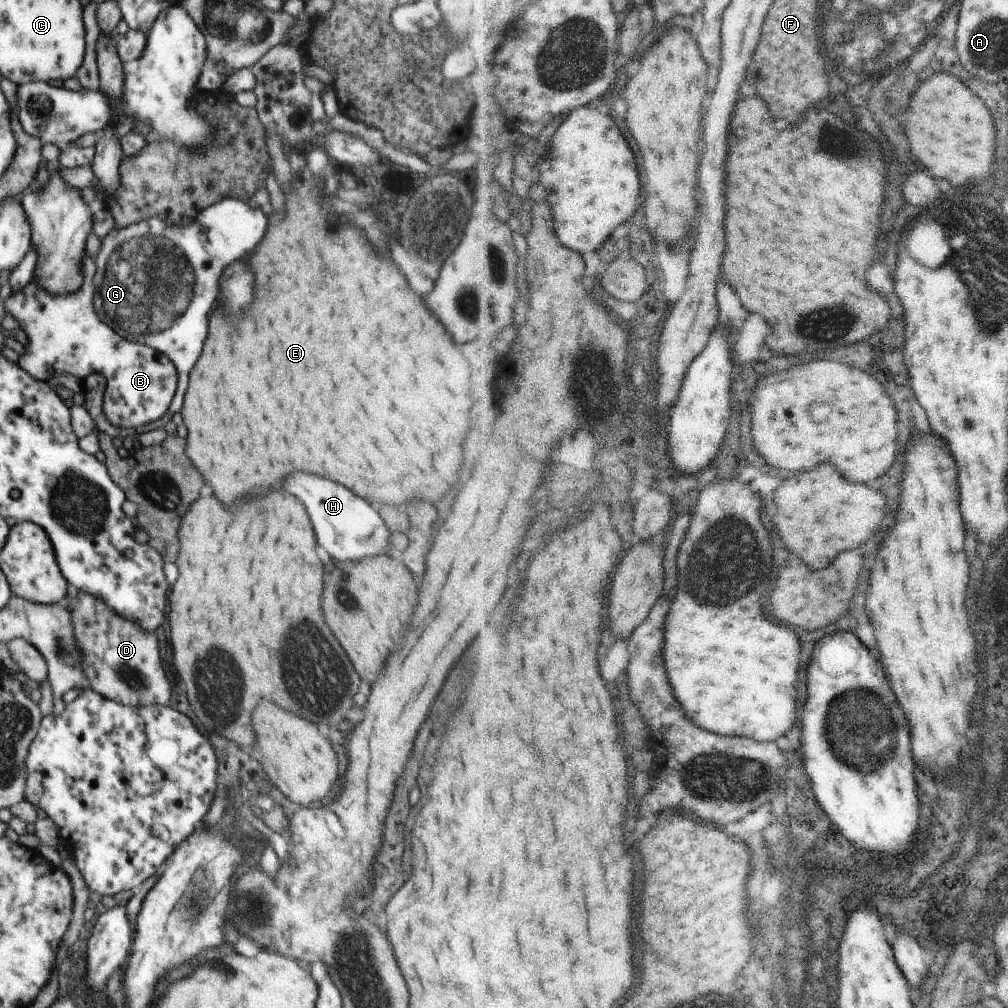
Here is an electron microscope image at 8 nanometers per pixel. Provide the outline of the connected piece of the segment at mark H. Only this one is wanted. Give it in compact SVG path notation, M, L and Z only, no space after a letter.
M306 472L290 474L284 480L284 488L304 502L316 532L316 540L328 550L334 560L346 562L391 552L388 548L390 531L378 514L376 505L370 505L366 497L356 496L352 490L338 482L332 482L330 478Z

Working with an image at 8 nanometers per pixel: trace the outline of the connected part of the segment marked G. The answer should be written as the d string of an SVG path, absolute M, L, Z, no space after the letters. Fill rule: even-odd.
M226 197L201 210L194 222L186 226L176 226L166 219L154 217L123 229L115 226L101 238L93 278L93 303L98 318L122 338L148 345L165 354L176 366L178 392L162 418L137 429L119 429L108 422L103 411L106 381L101 374L92 373L82 380L83 405L95 422L98 433L108 434L111 438L138 438L144 432L164 428L172 416L180 412L184 392L188 388L188 374L206 340L208 312L218 300L222 270L252 252L264 238L266 226L268 220L260 208Z

